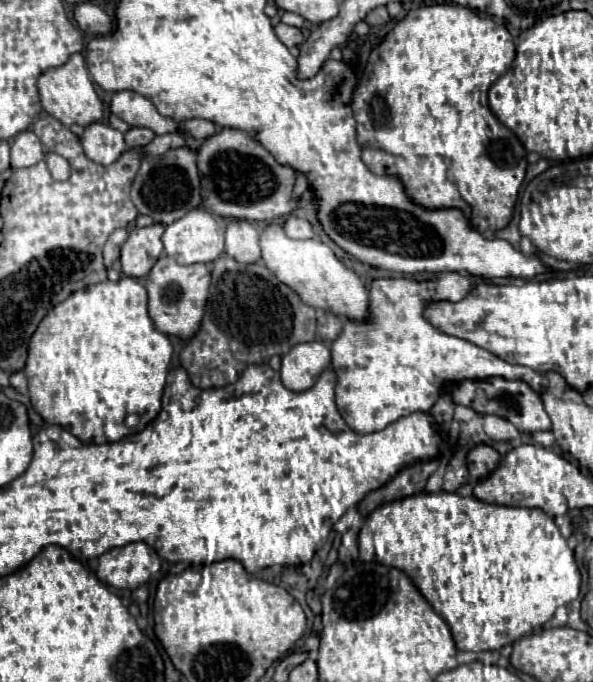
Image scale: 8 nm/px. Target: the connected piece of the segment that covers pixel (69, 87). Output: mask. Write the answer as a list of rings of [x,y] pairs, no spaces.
[[[80,53],[72,55],[66,65],[44,71],[38,77],[38,95],[40,95],[42,109],[48,115],[52,115],[54,119],[62,121],[62,125],[66,125],[66,127],[70,127],[74,123],[86,127],[94,121],[100,121],[102,113],[104,113],[102,111],[102,101],[98,99],[98,95],[94,91],[94,85],[88,77],[88,69],[84,65],[84,57]]]

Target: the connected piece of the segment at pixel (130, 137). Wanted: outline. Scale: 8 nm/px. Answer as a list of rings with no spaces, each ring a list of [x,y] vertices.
[[[136,127],[136,129],[128,129],[128,131],[126,131],[126,143],[128,143],[128,147],[144,147],[144,145],[148,145],[154,137],[156,137],[156,133],[154,133],[152,129]]]

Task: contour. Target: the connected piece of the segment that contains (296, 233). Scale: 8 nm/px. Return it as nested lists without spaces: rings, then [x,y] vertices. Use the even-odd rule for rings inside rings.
[[[294,215],[286,217],[282,227],[286,229],[286,235],[294,237],[294,239],[312,239],[312,237],[316,237],[314,231],[312,231],[312,225],[306,219],[298,219]]]

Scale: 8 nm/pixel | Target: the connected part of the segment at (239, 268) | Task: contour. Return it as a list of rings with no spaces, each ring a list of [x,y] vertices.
[[[222,257],[214,261],[202,327],[182,349],[180,365],[198,389],[226,387],[238,381],[248,365],[268,363],[272,355],[286,355],[296,343],[314,341],[314,337],[316,311],[304,305],[288,285],[280,283],[264,261],[242,265]]]

